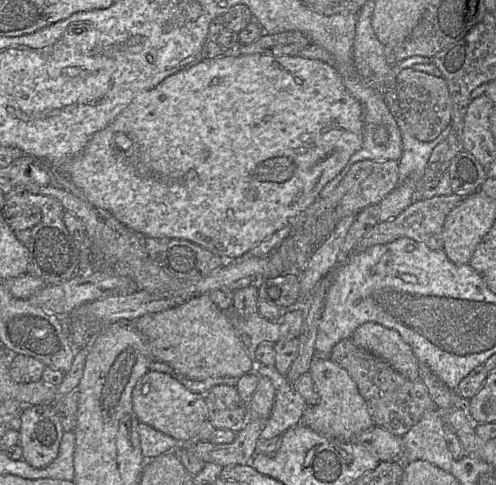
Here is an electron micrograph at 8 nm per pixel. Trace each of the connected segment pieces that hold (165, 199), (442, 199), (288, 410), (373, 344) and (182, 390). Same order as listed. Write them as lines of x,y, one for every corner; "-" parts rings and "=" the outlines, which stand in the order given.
225,53
216,59
199,59
192,66
172,74
160,82
155,88
136,96
109,125
96,132
85,148
66,164
66,176
82,191
88,202
97,208
110,212
117,220
143,237
167,237
188,240
210,252
219,255
225,261
239,259
263,240
272,236
285,225
295,221
318,198
321,189
332,180
347,164
350,157
357,152
363,144
363,113
360,103
348,92
341,75
330,65
318,59
308,59
302,56
270,56
264,54
233,55
=
452,193
451,195
434,196
428,199
415,200
396,217
373,226
355,245
353,253
360,253
376,244
392,242
399,238
410,238
425,244
431,250
443,249
442,230
447,214
467,196
=
256,364
254,372
258,376
270,378
275,389
274,406
259,439
281,436
301,423
307,403
286,376
279,373
274,366
=
366,322
354,331
350,339
357,347
389,363
408,380
419,379
418,360
396,330
=
149,370
135,385
132,405
139,422
177,439
181,445
194,441
208,419
205,395
194,393
171,375
154,370

